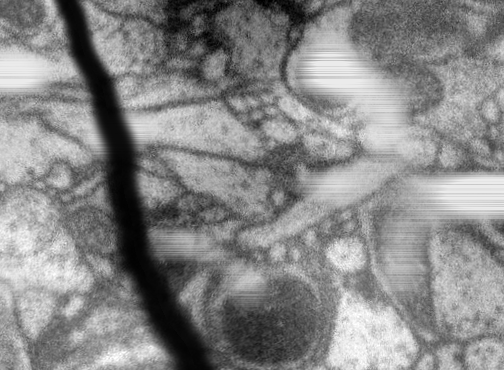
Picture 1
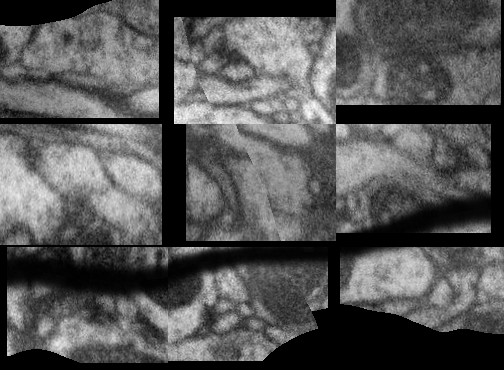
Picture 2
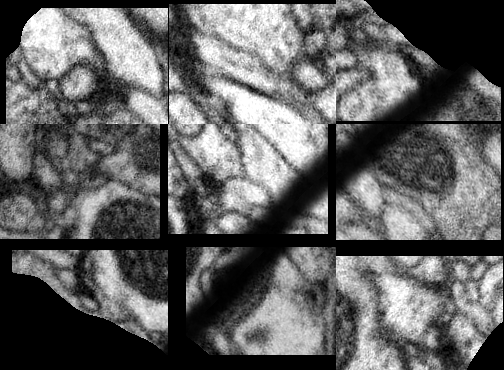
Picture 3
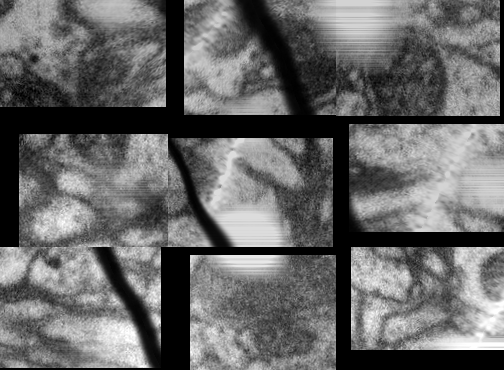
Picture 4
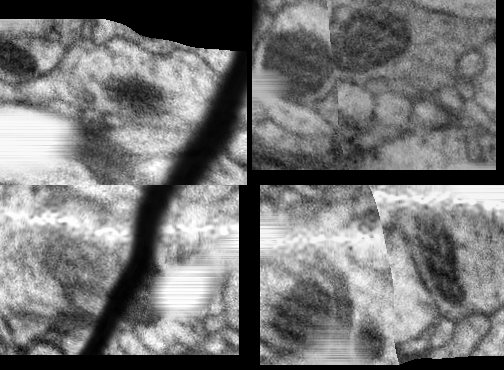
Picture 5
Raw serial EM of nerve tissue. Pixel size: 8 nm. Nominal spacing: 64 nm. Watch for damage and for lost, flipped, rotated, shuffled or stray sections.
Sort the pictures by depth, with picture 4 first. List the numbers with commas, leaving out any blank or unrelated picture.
4, 2, 1, 3, 5

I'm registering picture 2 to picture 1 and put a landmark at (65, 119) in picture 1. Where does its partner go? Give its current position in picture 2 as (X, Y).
(33, 155)

